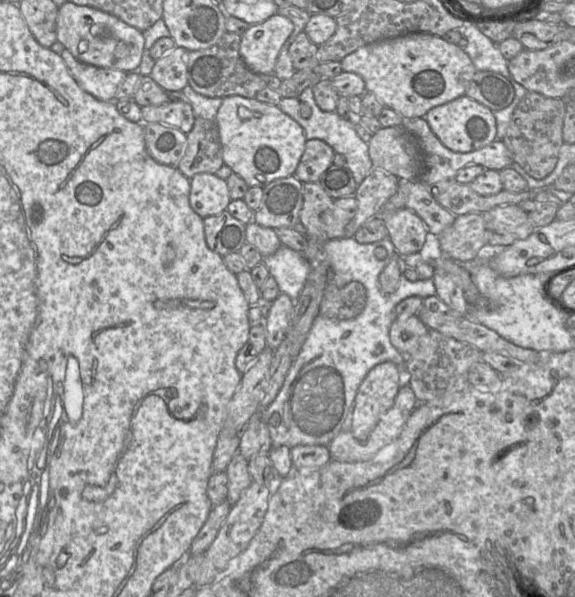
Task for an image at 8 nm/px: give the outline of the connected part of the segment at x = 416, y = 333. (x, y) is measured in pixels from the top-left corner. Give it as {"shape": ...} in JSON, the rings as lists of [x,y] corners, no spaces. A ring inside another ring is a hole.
{"shape":[[[417,315],[395,319],[389,330],[390,342],[401,354],[408,356],[428,330]]]}

